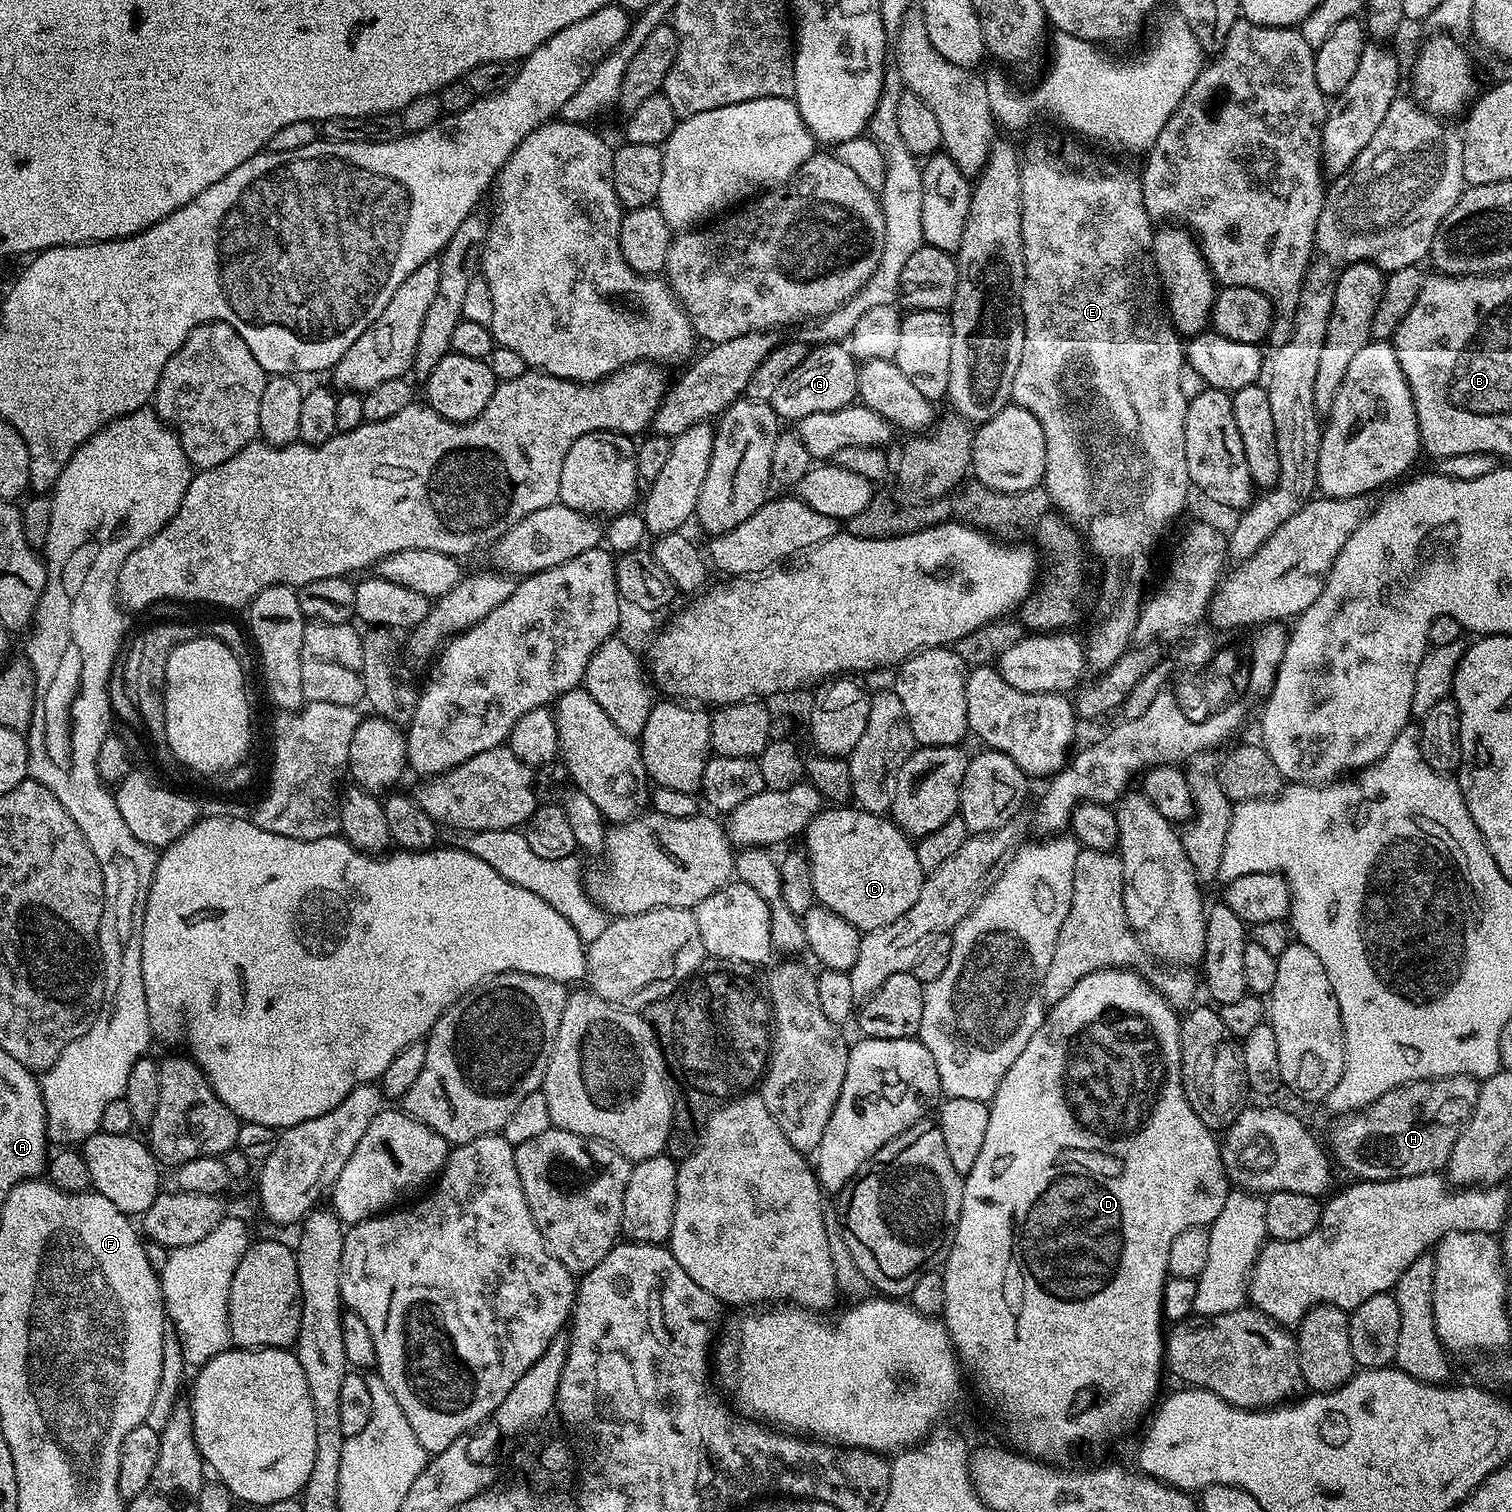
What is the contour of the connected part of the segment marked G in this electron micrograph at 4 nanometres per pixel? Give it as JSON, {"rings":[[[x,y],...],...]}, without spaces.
{"rings":[[[843,343],[815,345],[803,362],[778,382],[778,390],[774,390],[770,401],[772,409],[784,422],[799,422],[806,414],[840,410],[857,399],[857,367],[856,357]]]}

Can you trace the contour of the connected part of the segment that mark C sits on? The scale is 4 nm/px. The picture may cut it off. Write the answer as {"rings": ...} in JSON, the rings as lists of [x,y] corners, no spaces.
{"rings":[[[828,806],[809,822],[802,833],[803,840],[810,862],[815,903],[834,910],[834,914],[846,918],[846,922],[860,929],[861,933],[873,932],[902,918],[902,914],[918,902],[918,894],[922,894],[926,874],[922,866],[918,866],[916,845],[887,815],[865,812],[855,806]]]}

